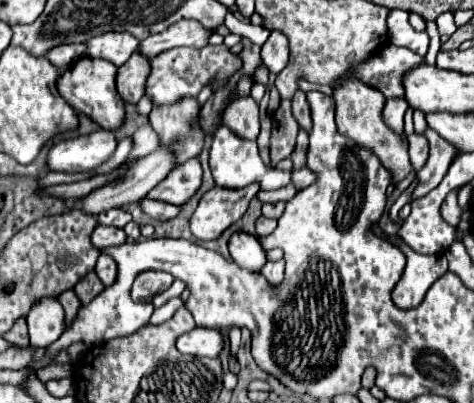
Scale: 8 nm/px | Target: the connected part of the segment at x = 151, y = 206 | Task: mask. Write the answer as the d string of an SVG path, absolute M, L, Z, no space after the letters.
M148 197L140 199L140 207L146 215L150 215L152 219L158 219L158 221L168 221L168 219L176 217L180 211L180 207L176 207L176 205L170 205L164 201L152 201Z

